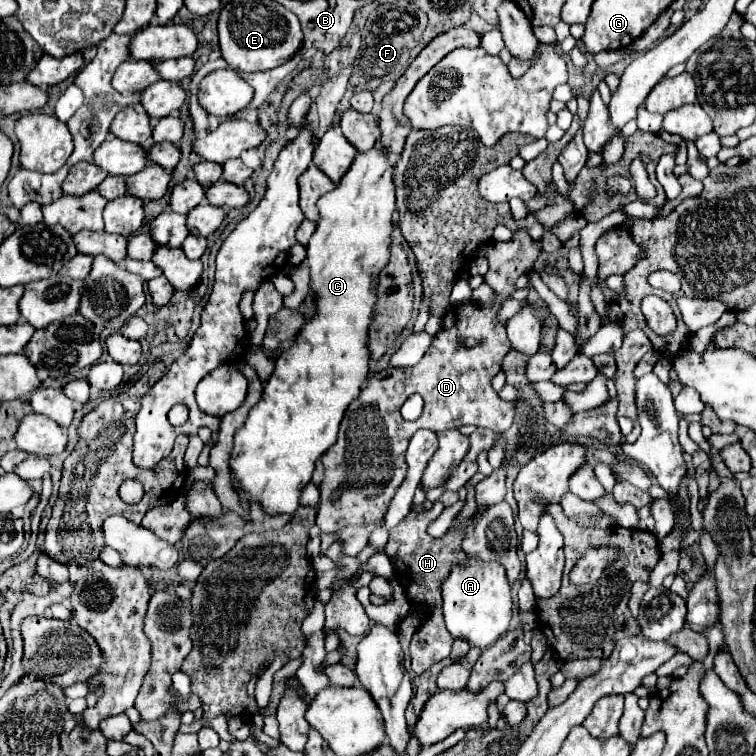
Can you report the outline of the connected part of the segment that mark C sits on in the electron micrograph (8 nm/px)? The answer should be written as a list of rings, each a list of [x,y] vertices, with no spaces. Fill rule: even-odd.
[[[376,143],[372,151],[358,153],[340,183],[318,201],[318,229],[306,247],[306,263],[312,277],[310,287],[316,297],[318,313],[300,331],[300,341],[276,359],[276,369],[264,383],[258,405],[250,409],[248,419],[234,435],[230,471],[238,485],[240,503],[246,507],[258,503],[268,515],[292,515],[300,507],[300,493],[310,483],[318,457],[336,443],[344,411],[358,397],[360,385],[366,381],[370,359],[366,337],[372,321],[372,307],[376,303],[378,275],[390,257],[392,213],[396,209],[394,189],[394,159],[390,159],[388,149]]]

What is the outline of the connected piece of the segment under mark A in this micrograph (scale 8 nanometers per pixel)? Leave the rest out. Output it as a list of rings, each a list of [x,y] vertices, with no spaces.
[[[466,557],[466,563],[454,563],[450,575],[442,583],[442,611],[446,629],[454,639],[466,639],[472,647],[486,649],[496,643],[508,629],[512,619],[512,597],[502,563],[482,563],[482,559]]]

